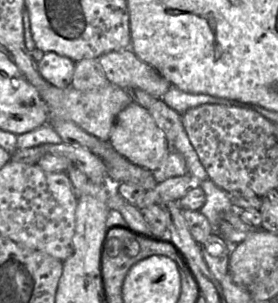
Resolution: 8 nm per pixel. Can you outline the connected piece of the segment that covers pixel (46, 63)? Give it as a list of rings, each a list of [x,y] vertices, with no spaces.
[[[47,52],[37,63],[37,70],[42,78],[57,88],[71,85],[75,62],[68,57]]]

